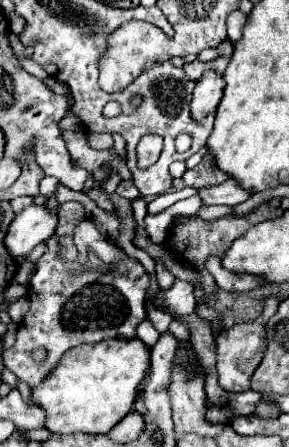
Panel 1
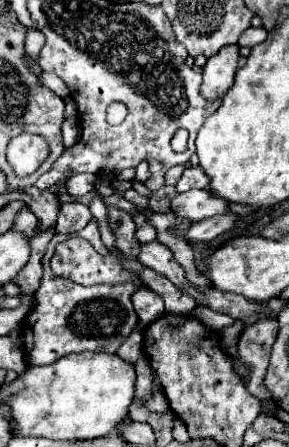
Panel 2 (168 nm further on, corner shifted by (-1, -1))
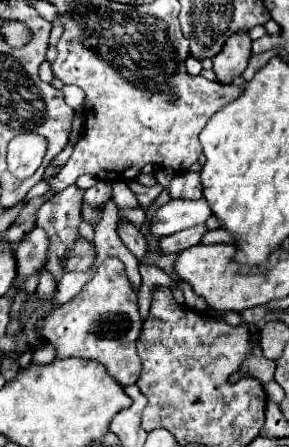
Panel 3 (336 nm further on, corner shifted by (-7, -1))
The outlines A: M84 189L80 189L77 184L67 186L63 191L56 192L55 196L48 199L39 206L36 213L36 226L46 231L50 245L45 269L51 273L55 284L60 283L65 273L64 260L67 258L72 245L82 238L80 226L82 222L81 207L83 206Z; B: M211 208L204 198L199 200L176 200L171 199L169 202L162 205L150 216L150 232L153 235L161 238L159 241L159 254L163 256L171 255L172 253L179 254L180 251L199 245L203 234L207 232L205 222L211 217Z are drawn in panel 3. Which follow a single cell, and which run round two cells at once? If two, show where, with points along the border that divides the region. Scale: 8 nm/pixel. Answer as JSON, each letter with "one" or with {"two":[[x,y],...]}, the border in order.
{"A":"one","B":{"two":[[204,224],[195,224],[161,238]]}}

